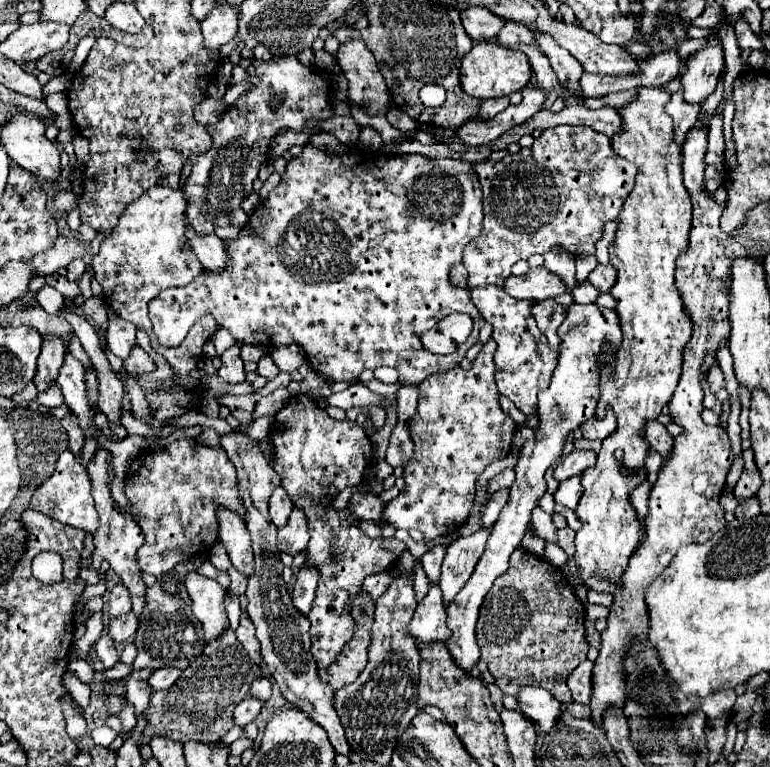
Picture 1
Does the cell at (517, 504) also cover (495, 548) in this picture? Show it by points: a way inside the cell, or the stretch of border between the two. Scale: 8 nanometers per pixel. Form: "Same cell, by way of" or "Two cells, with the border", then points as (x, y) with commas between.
Same cell, by way of (506, 525)

